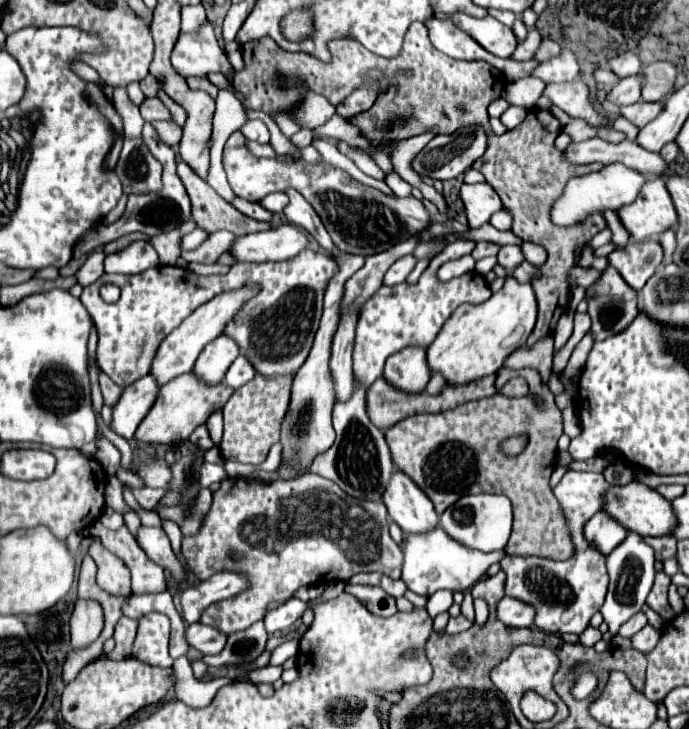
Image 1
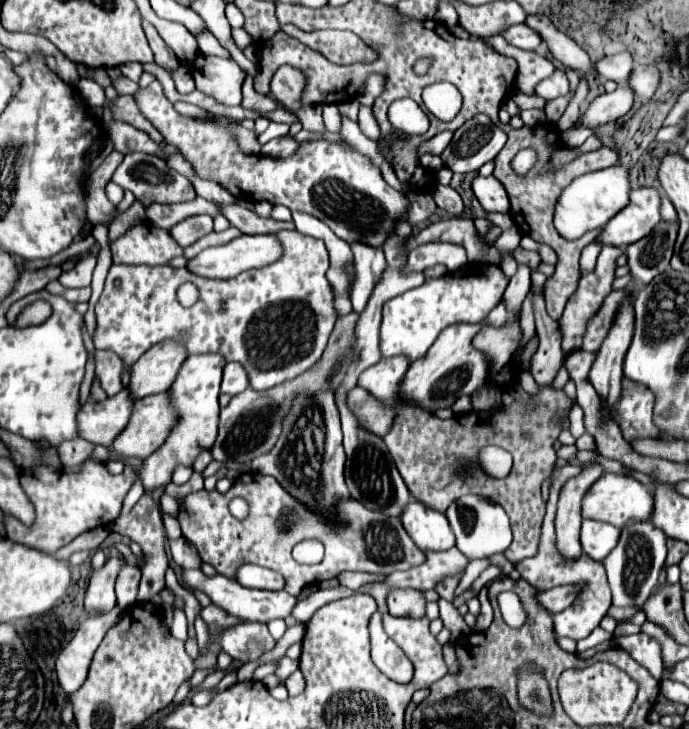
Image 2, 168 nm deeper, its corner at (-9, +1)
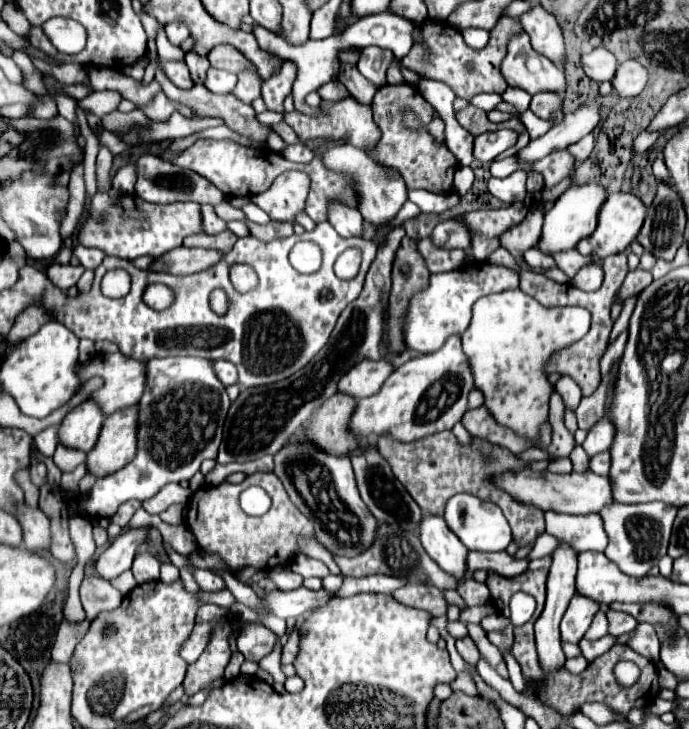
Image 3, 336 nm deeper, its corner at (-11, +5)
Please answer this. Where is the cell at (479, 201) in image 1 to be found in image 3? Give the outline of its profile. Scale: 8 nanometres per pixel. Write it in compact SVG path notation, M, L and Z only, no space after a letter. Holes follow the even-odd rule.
M515 171L513 175L505 177L505 179L495 179L491 177L487 181L487 189L493 197L497 197L503 203L513 203L513 201L525 201L525 179L527 173L523 171Z

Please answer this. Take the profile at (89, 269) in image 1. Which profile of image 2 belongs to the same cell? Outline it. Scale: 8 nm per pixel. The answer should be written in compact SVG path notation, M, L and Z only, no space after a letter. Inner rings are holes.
M85 255L85 257L75 265L75 269L71 269L71 271L67 271L67 273L61 273L61 277L59 277L57 281L59 281L63 287L89 287L95 265L97 265L97 257L95 257L95 255Z

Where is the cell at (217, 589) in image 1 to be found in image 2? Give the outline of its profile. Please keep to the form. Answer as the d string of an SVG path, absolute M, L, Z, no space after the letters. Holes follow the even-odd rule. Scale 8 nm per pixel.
M243 565L237 571L237 581L251 589L279 591L285 587L285 579L281 579L281 575L277 575L275 571L269 571L265 567L257 567L257 565Z

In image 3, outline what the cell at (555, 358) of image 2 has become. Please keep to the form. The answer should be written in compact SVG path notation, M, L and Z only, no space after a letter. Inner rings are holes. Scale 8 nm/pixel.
M561 375L561 379L555 385L555 391L563 397L565 407L571 407L571 409L575 409L579 405L581 397L583 397L581 395L581 387L569 375Z

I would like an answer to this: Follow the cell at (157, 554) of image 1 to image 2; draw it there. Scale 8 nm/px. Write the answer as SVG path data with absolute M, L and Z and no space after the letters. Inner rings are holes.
M183 571L183 579L187 589L191 591L203 591L211 597L211 601L215 605L219 605L221 609L229 611L231 615L237 615L243 621L257 621L257 623L269 623L273 619L285 619L291 615L297 597L289 595L287 591L263 591L263 589L247 589L243 585L239 585L237 581L231 581L223 575L215 575L215 577L207 577L203 571Z

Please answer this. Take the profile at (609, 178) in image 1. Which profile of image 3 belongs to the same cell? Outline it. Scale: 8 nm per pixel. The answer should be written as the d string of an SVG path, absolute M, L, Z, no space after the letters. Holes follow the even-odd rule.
M585 183L585 185L569 187L555 201L553 209L549 209L545 213L543 233L541 233L541 239L539 239L537 247L547 255L557 253L557 251L573 249L581 239L585 239L587 235L591 235L595 231L597 219L599 219L599 211L601 211L605 201L607 201L607 187L603 187L601 183Z

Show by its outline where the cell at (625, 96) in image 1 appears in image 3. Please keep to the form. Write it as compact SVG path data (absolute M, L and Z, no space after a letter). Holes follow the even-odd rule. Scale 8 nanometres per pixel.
M587 103L581 105L577 111L567 113L559 123L555 123L543 137L531 139L525 149L521 149L517 155L523 161L535 161L541 159L553 151L567 149L569 145L577 143L585 135L589 135L601 121L601 103Z

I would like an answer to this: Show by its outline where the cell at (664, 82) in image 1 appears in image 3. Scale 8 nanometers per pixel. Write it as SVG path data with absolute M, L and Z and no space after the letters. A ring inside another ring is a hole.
M631 59L631 61L625 61L617 67L617 73L615 73L615 81L613 81L613 89L621 95L621 97L635 97L639 95L645 85L647 85L647 69Z

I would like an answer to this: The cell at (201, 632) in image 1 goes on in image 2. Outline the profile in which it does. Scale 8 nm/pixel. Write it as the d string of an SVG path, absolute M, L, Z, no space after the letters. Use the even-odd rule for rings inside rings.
M237 623L221 633L219 643L223 651L243 663L255 661L259 655L275 647L275 639L269 635L267 625L261 623Z

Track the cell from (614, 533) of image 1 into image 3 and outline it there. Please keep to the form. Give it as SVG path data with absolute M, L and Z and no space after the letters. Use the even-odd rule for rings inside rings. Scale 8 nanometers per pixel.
M555 511L545 513L547 533L559 537L581 551L605 551L607 533L599 515L563 515Z

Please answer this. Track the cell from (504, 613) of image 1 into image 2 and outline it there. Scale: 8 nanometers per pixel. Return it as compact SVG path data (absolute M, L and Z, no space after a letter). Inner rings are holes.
M561 585L561 587L553 587L553 589L549 589L549 591L541 591L541 593L537 595L537 599L539 599L539 603L541 603L551 615L555 615L555 613L563 611L565 607L569 607L569 605L577 599L579 593L581 593L581 587Z

